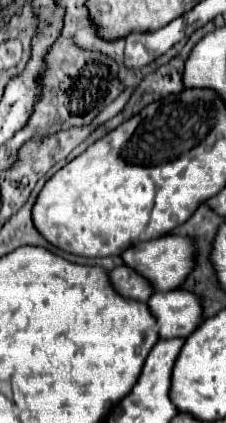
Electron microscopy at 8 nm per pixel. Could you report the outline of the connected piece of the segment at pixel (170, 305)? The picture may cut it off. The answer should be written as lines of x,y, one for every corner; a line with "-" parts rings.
154,292
146,304
150,306
154,318
158,318
160,340
186,338
202,324
200,298
190,292

